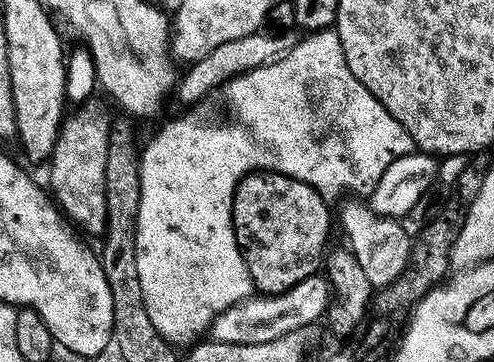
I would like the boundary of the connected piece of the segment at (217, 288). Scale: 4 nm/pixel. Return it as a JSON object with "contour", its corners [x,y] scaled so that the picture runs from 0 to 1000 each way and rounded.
{"contour":[[[674,77],[621,91],[569,157],[540,171],[534,182],[476,207],[455,229],[455,249],[457,282],[474,301],[482,337],[466,337],[460,348],[439,348],[433,337],[399,337],[393,326],[360,326],[354,337],[340,340],[298,403],[294,395],[279,450],[283,464],[283,586],[275,630],[275,743],[283,749],[283,807],[291,807],[291,840],[300,851],[300,873],[308,873],[308,895],[346,950],[391,948],[403,931],[399,923],[409,909],[415,914],[441,867],[482,834],[496,831],[510,812],[506,751],[498,738],[490,691],[478,674],[478,641],[470,619],[470,552],[494,483],[512,481],[516,470],[551,470],[557,481],[581,481],[587,492],[597,492],[640,519],[640,530],[648,530],[648,541],[662,552],[684,544],[690,550],[694,544],[690,536],[698,525],[711,525],[717,533],[711,539],[733,541],[755,522],[804,428],[828,425],[840,412],[834,376],[826,376],[826,365],[818,365],[812,343],[777,298],[777,287],[769,287],[769,276],[761,276],[761,265],[753,265],[753,254],[737,249],[721,221],[721,210],[713,210],[713,199],[700,182],[696,144],[688,133],[688,99]]]}

